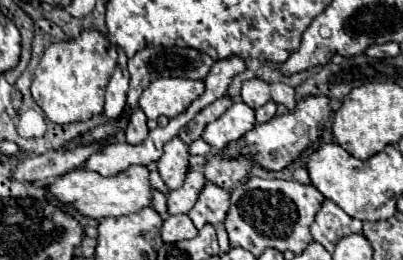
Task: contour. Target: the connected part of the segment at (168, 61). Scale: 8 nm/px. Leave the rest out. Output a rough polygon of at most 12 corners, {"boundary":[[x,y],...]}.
{"boundary":[[148,46],[128,60],[120,118],[160,76],[204,80],[214,60],[194,48]]}

